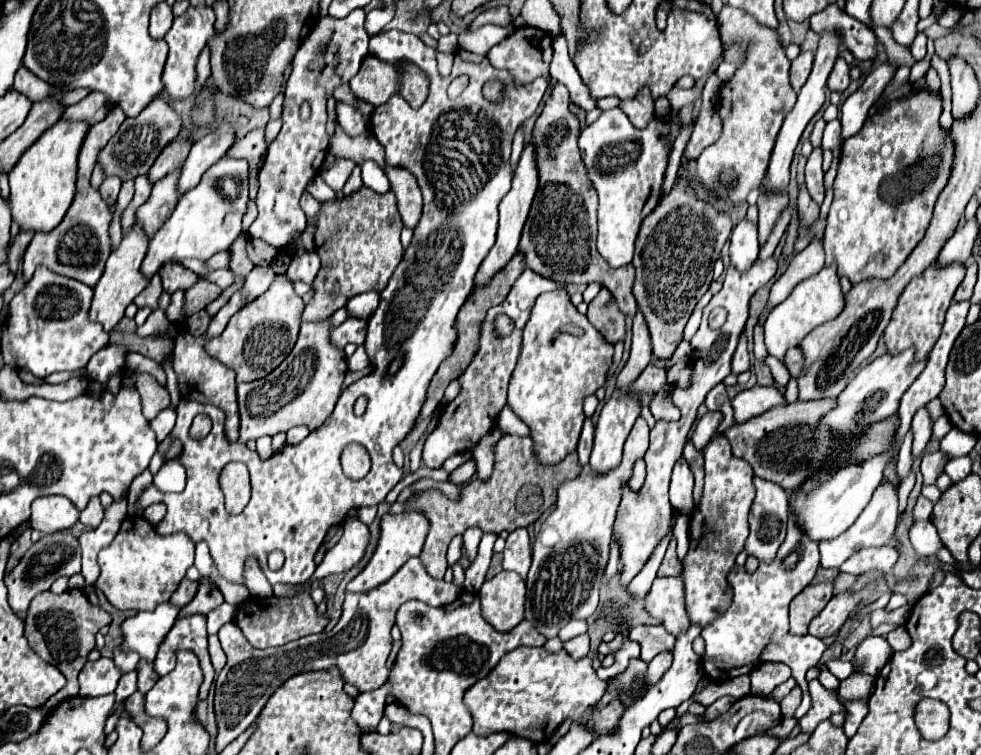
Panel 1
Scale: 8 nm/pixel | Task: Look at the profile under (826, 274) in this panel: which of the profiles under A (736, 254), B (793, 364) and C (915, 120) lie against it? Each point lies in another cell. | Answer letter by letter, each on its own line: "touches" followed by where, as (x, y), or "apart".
A: apart
B: touches (787, 350)
C: touches (836, 268)

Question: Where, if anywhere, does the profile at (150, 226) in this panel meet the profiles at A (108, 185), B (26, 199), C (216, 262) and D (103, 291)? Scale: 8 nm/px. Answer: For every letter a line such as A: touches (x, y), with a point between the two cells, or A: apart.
A: apart
B: apart
C: apart
D: touches (143, 229)

